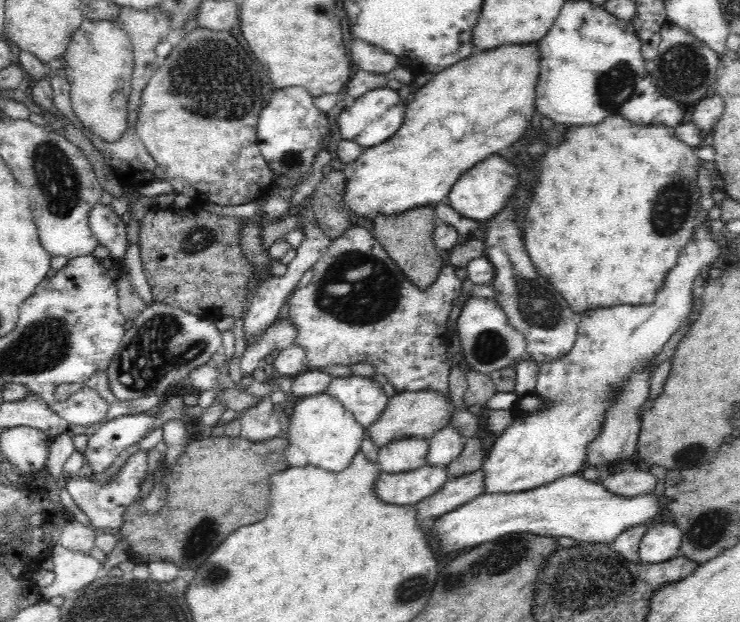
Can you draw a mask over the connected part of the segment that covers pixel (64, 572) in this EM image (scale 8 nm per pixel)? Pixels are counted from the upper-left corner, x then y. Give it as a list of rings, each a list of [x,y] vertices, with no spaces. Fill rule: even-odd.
[[[60,543],[53,548],[51,559],[54,563],[54,582],[40,592],[44,601],[78,592],[97,580],[102,573],[102,564],[92,556],[70,552],[62,548]]]

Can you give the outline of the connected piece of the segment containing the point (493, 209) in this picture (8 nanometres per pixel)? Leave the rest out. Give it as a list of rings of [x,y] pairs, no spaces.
[[[498,154],[490,155],[479,162],[453,184],[447,196],[451,200],[451,207],[462,216],[474,220],[488,220],[502,212],[510,204],[510,196],[518,190],[518,170],[510,160]]]

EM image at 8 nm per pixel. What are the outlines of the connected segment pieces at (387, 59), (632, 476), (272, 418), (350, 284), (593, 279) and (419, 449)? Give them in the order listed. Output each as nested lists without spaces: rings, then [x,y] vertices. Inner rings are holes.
[[[360,38],[350,42],[350,56],[359,68],[373,74],[386,74],[399,66],[397,56],[390,54],[384,48],[362,42]]]
[[[622,469],[600,482],[614,494],[636,496],[654,489],[656,477],[643,469]]]
[[[270,389],[257,405],[242,412],[240,416],[241,438],[258,444],[258,442],[272,440],[272,438],[280,436],[280,419],[272,409],[274,403],[271,393],[273,390]]]
[[[366,227],[347,229],[342,236],[331,240],[322,258],[311,268],[313,277],[309,284],[304,288],[297,287],[294,297],[289,300],[288,318],[298,327],[294,344],[306,349],[304,366],[322,370],[326,366],[374,364],[378,370],[376,374],[392,382],[397,393],[430,389],[448,397],[448,377],[453,364],[448,357],[446,319],[452,310],[452,300],[461,295],[462,286],[456,269],[452,265],[444,266],[431,285],[418,288]]]
[[[622,115],[607,116],[598,123],[596,132],[592,132],[591,125],[571,126],[566,130],[566,136],[562,136],[562,144],[556,144],[554,148],[546,148],[540,160],[540,174],[538,182],[532,190],[532,200],[528,206],[523,223],[524,240],[527,255],[530,256],[534,270],[538,276],[548,282],[566,299],[570,309],[579,316],[582,312],[596,307],[613,307],[619,304],[647,305],[653,302],[657,288],[663,287],[665,274],[675,266],[678,251],[690,240],[696,226],[698,207],[701,201],[701,188],[698,185],[699,173],[703,160],[698,157],[697,149],[688,146],[673,134],[672,128],[667,128],[662,123],[651,125],[630,124],[630,120]]]
[[[407,436],[378,447],[377,464],[386,474],[413,471],[427,463],[428,439]]]

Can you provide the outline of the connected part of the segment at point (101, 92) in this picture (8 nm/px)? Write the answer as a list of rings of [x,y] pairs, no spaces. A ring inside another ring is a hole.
[[[84,19],[72,36],[65,56],[65,74],[70,81],[73,114],[90,132],[106,142],[116,142],[126,128],[129,80],[132,78],[134,56],[129,37],[117,21]]]

